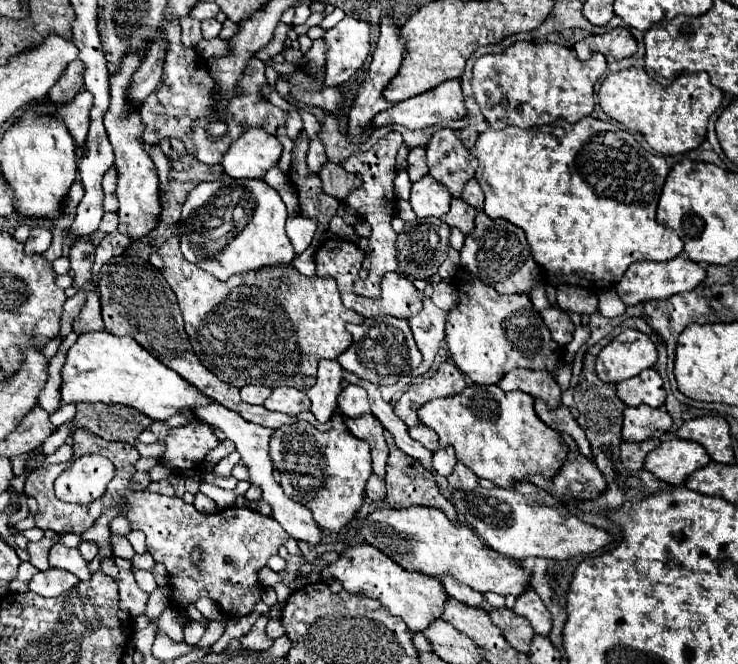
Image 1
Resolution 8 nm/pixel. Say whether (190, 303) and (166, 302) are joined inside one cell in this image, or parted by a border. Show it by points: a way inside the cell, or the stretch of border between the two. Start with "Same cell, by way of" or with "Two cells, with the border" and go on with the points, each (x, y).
Two cells, with the border (161, 270), (163, 277), (169, 282), (171, 289), (173, 289), (177, 296), (177, 301), (183, 314), (185, 331), (189, 336), (192, 350), (199, 357)

